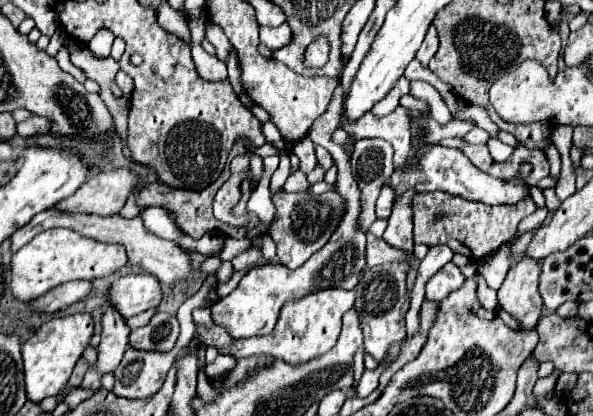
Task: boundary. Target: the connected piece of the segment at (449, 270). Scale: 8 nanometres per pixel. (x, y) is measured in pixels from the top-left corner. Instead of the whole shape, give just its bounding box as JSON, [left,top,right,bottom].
[427,263,465,301]

